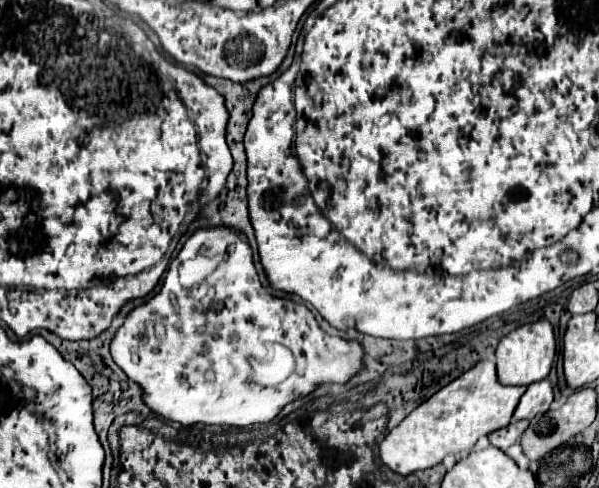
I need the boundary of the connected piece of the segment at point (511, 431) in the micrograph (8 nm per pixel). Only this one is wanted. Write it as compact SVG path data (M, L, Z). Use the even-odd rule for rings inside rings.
M514 419L510 425L506 425L506 427L498 429L498 431L494 431L494 433L490 433L488 439L490 439L490 443L494 447L506 451L512 443L516 443L522 437L522 433L526 431L526 427L528 427L528 421L526 419L522 419L522 421Z

